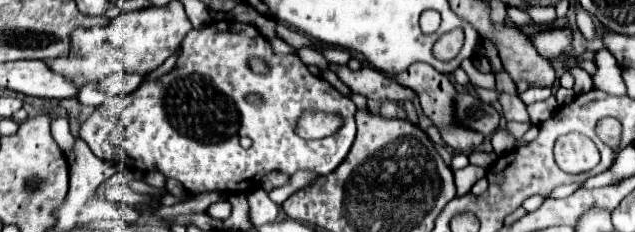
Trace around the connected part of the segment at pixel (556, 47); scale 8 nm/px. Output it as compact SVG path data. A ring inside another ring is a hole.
M553 29L553 31L545 31L545 33L539 33L535 39L533 39L533 45L537 47L537 51L551 59L555 55L563 55L567 53L567 45L571 43L571 33L567 29Z

